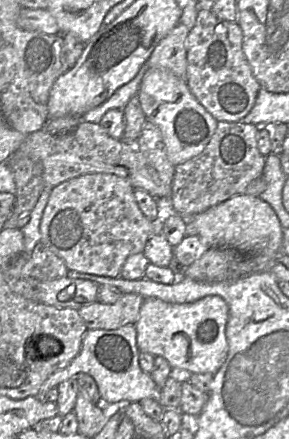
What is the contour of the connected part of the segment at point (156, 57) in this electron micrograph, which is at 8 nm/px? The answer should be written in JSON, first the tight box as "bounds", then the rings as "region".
{"bounds":[146,23,189,80],"region":[[[178,23],[173,30],[159,41],[146,63],[148,68],[164,68],[186,80],[186,40],[189,29]]]}

